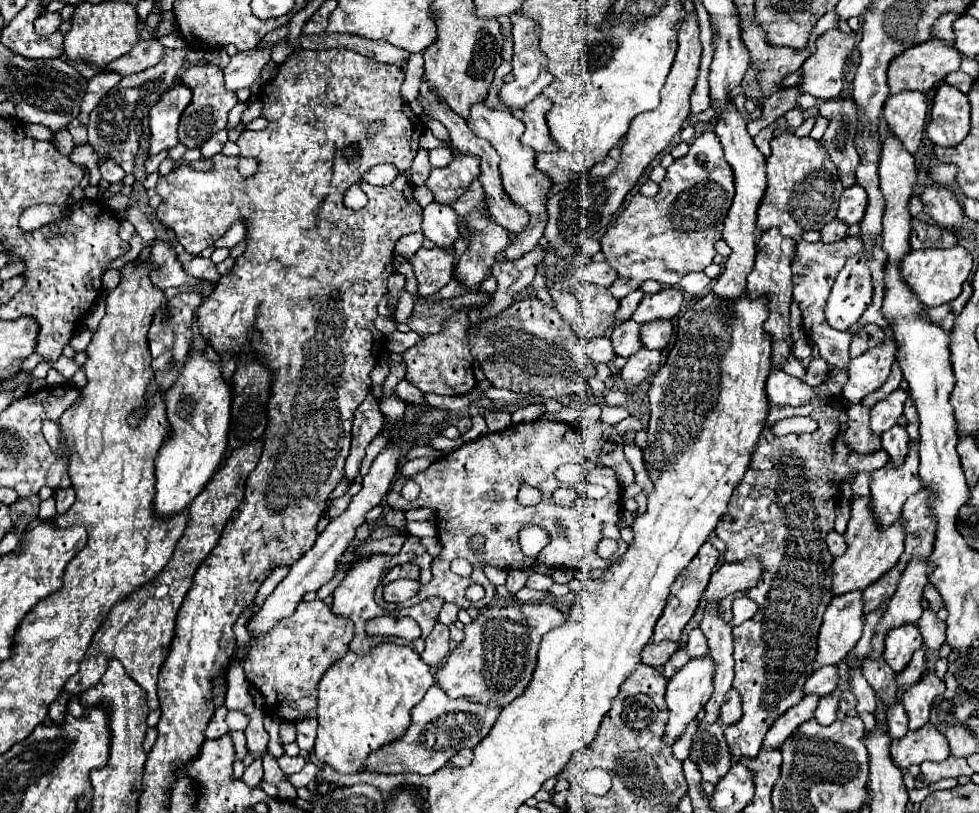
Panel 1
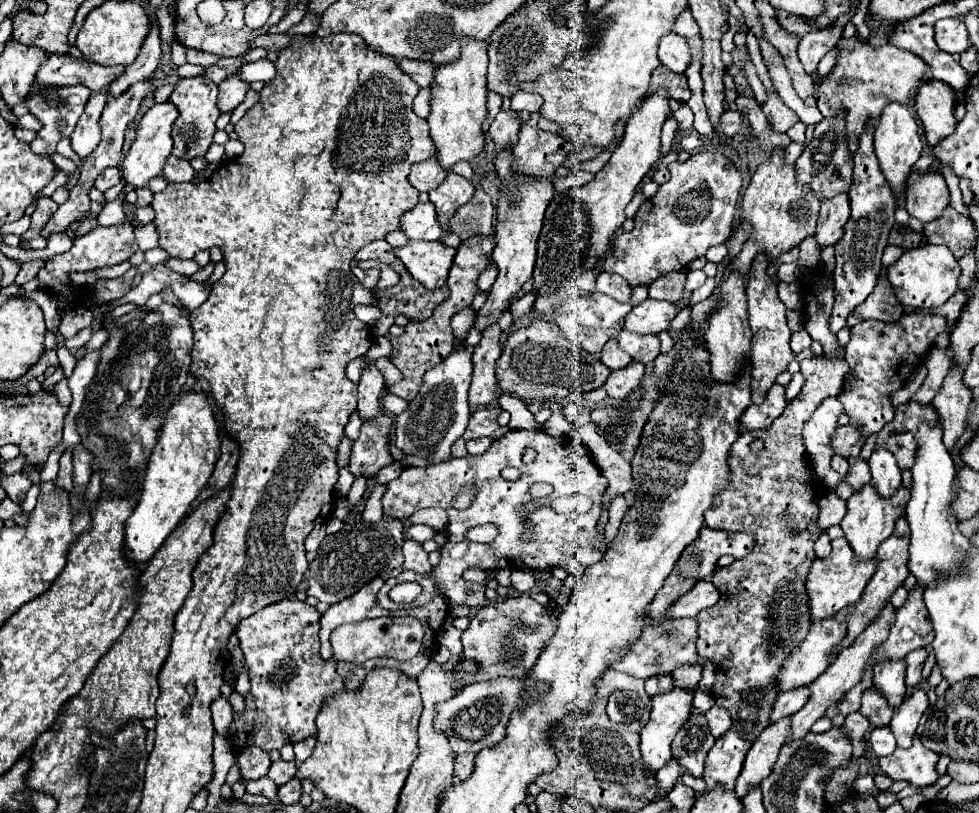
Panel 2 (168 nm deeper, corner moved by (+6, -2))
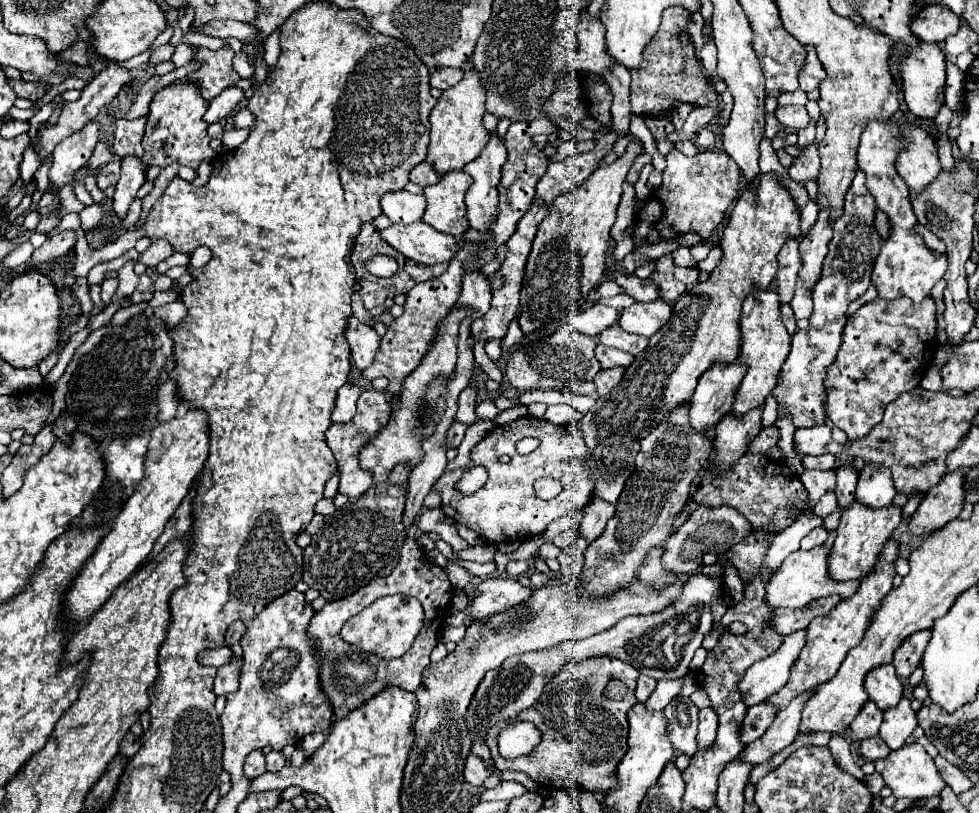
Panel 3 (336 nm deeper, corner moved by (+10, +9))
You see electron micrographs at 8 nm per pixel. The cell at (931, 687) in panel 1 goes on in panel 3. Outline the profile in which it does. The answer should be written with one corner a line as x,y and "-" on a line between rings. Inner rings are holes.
906,697
900,699
900,703
888,711
884,711
884,721
880,725
880,737
890,749
900,749
904,741
912,735
916,729
916,713
910,707
910,701

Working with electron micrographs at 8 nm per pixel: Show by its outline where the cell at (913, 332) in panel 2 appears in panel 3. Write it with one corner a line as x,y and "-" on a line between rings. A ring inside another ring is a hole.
902,297
900,301
874,299
862,305
848,317
842,345
828,371
828,387
832,387
826,399
828,419
846,431
850,441
864,437
882,421
888,403
920,385
936,349
936,305
932,297
922,303

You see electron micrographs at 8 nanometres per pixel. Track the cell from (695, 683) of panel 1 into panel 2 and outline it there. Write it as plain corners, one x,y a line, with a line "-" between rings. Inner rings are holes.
672,686
672,690
668,690
666,694
656,694
652,698
650,720
640,730
640,750
642,750
642,758
644,758
644,764
646,764
648,772
656,774
672,758
670,744
672,744
676,732
680,730
680,726
690,718
692,708
694,708
692,700
694,700
694,690
680,688
680,686

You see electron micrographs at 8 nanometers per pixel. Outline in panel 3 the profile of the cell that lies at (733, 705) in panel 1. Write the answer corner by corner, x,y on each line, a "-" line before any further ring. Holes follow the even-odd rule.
710,707
702,709
702,711
698,713
698,717
700,717
700,725
698,725
698,737
696,737
696,741
698,741
698,751
704,751
704,749
708,749
708,747
714,743
714,739
716,739
718,721
716,721
716,713
712,713

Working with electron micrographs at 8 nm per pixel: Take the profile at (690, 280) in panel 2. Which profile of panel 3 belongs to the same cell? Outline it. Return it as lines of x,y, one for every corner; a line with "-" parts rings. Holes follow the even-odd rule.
678,267
678,269
674,269
674,277
688,287
698,283
698,271
694,267

